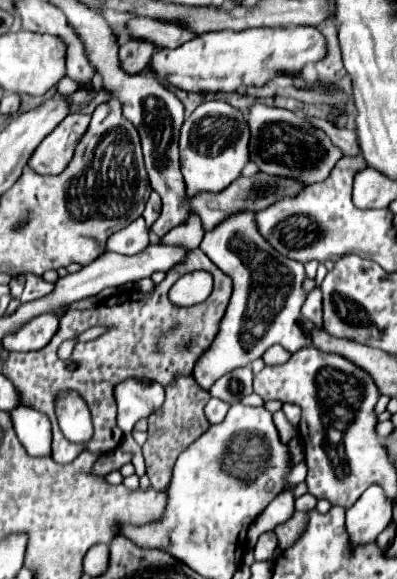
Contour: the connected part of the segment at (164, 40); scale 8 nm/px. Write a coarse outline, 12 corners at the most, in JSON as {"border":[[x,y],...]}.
{"border":[[131,18],[129,38],[151,42],[155,50],[177,48],[191,40],[187,30]]}

